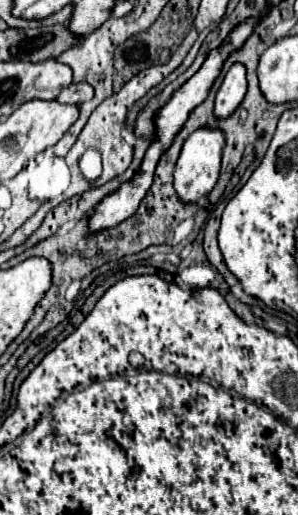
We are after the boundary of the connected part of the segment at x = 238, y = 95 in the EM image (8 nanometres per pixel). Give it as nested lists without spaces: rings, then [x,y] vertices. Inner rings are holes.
[[[236,63],[226,73],[224,83],[218,89],[218,93],[216,93],[214,115],[218,119],[230,117],[236,111],[236,107],[240,107],[244,95],[246,95],[246,69],[240,63]]]

